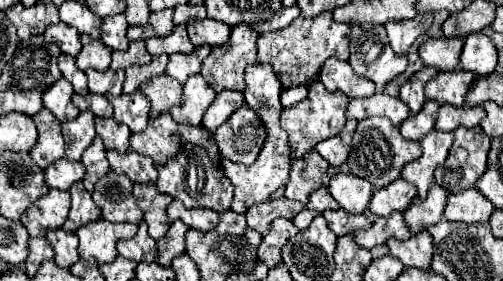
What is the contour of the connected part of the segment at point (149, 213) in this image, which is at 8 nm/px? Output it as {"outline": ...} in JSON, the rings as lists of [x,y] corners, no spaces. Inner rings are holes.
{"outline":[[[134,184],[134,198],[144,212],[144,222],[148,224],[148,234],[158,240],[168,232],[170,220],[166,208],[172,202],[168,194],[156,190],[154,184]]]}

